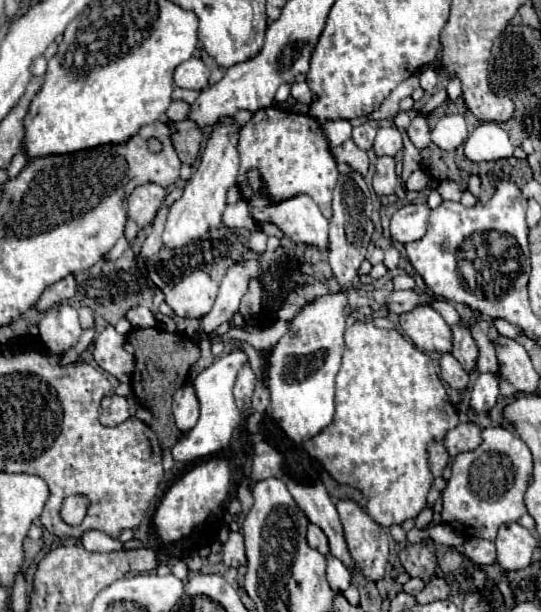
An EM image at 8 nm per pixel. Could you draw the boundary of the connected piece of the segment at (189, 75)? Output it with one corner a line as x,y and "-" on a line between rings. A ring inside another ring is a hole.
190,57
174,69
174,83
182,89
202,91
208,85
208,77
210,77
210,71
198,57

